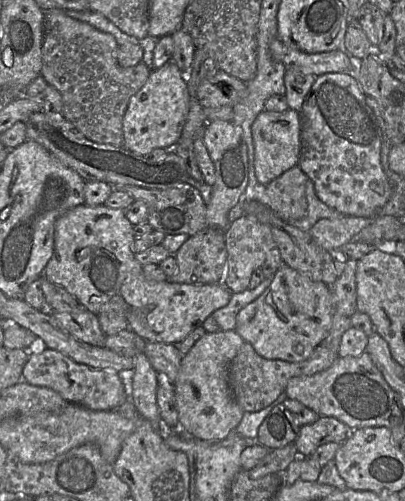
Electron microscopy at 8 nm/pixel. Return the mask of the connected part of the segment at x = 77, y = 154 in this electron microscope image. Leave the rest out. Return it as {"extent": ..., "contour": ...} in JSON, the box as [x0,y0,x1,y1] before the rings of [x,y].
{"extent":[24,112,190,189],"contour":[[[36,112],[24,123],[27,140],[39,143],[64,166],[76,171],[85,181],[101,181],[112,187],[132,185],[146,189],[167,189],[186,183],[186,178],[190,176],[183,159],[173,150],[168,151],[163,159],[152,159],[124,147],[96,143],[87,139],[60,113]]]}

